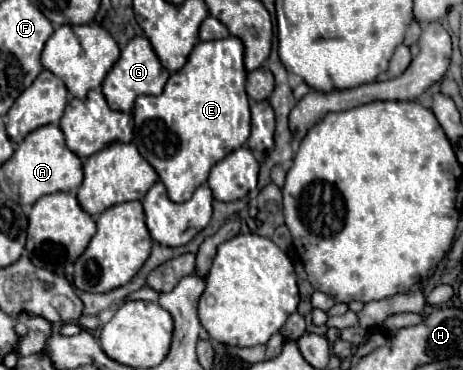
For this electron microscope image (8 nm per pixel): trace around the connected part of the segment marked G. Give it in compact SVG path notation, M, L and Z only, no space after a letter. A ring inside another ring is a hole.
M134 37L122 49L120 59L114 63L114 67L108 71L108 75L102 83L102 93L104 93L104 97L112 109L130 113L138 95L160 95L168 77L170 77L170 73L162 67L150 41L146 37Z

